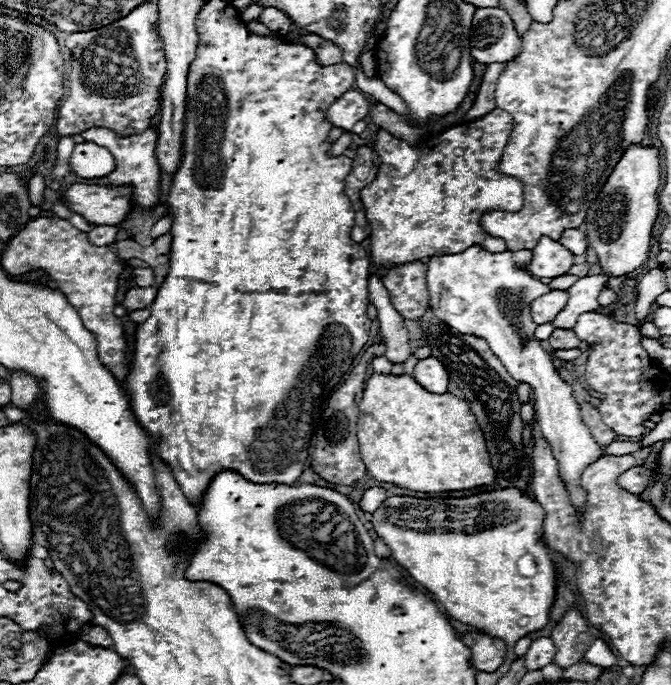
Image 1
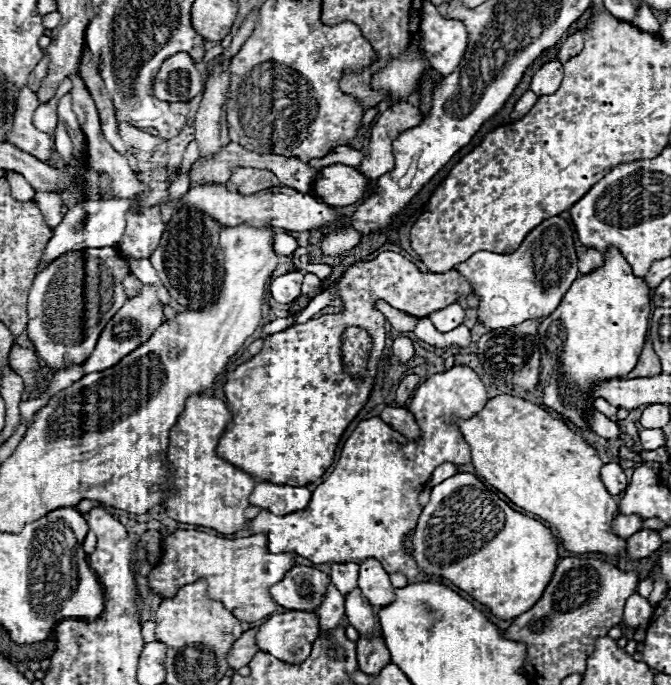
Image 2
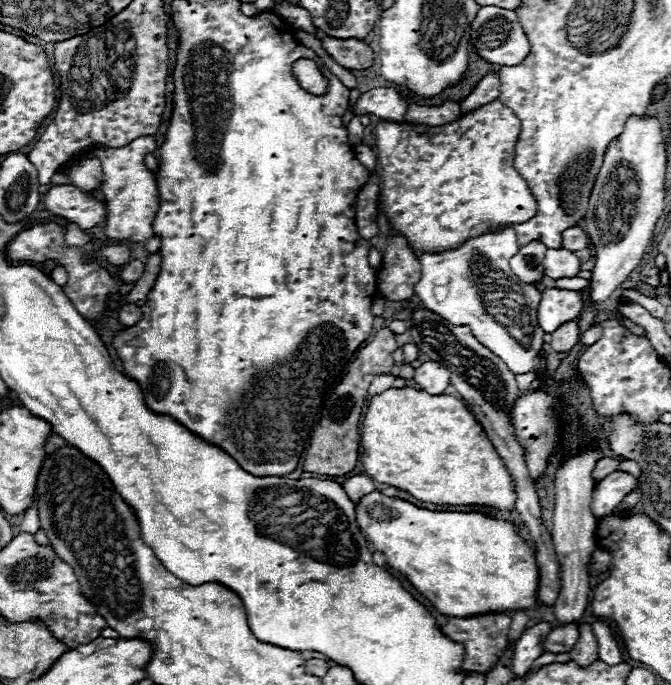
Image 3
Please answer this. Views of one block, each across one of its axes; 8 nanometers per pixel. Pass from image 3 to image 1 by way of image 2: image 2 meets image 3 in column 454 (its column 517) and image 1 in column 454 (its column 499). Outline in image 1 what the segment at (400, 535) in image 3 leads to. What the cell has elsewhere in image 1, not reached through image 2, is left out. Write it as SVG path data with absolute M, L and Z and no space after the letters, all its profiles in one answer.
M496 488L496 490L490 490L490 492L478 492L474 496L468 496L468 498L410 498L410 496L392 496L392 498L386 498L382 502L382 506L374 512L374 520L372 520L372 526L376 530L376 534L388 544L388 548L392 550L392 558L404 566L410 576L422 584L424 588L428 588L436 600L440 600L440 604L444 604L446 612L464 622L464 624L470 624L494 638L502 638L508 648L512 648L520 638L524 638L526 634L530 632L538 632L546 626L546 620L550 616L550 608L554 604L554 598L556 598L556 568L554 568L554 562L548 554L548 548L544 544L544 508L540 506L540 502L532 500L528 494L520 492L518 488Z

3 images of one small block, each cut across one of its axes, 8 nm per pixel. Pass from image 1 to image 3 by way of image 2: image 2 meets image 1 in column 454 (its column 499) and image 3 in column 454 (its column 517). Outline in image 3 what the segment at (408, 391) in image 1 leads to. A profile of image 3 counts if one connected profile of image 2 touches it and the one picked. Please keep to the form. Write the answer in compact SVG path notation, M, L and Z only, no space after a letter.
M388 388L366 406L362 420L362 464L366 474L388 486L408 490L434 504L480 504L504 512L514 508L512 476L466 404L448 394Z

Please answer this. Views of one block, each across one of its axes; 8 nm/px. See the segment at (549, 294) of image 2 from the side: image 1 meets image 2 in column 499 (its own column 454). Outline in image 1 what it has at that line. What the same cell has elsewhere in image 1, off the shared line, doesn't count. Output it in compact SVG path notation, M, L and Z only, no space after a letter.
M470 246L458 254L428 258L426 284L430 308L442 322L460 334L474 334L486 340L510 376L532 386L536 424L540 426L542 436L550 442L554 458L558 458L560 474L570 488L574 506L582 506L586 498L584 490L578 486L580 472L586 464L598 458L602 450L580 420L580 408L572 396L572 388L556 372L552 356L540 346L540 340L534 338L538 324L534 324L530 318L530 302L550 292L550 288L538 282L526 270L518 270L508 250L492 254L480 246Z

